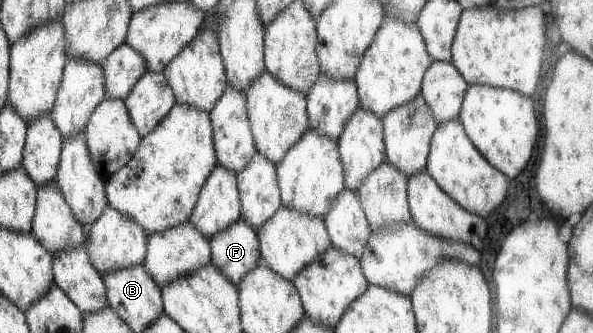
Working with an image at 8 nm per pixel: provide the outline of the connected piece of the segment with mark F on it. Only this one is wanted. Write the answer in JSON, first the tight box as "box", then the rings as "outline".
{"box":[209,216,261,286],"outline":[[[240,216],[224,231],[209,239],[211,262],[218,267],[235,286],[256,265],[261,251],[257,230]]]}

